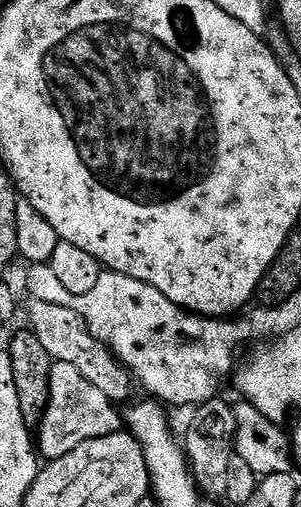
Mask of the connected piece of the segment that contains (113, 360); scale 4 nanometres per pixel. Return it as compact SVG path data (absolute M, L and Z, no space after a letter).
M36 300L28 304L30 305L29 318L33 321L31 329L39 336L47 356L51 356L54 362L73 365L86 380L91 380L91 384L95 384L95 388L99 388L99 392L103 392L103 396L107 396L112 402L125 404L134 397L132 396L133 386L135 387L133 375L121 365L121 361L114 356L113 351L108 346L101 345L100 340L89 331L82 314L75 313L71 308L63 308L59 304L47 304Z

